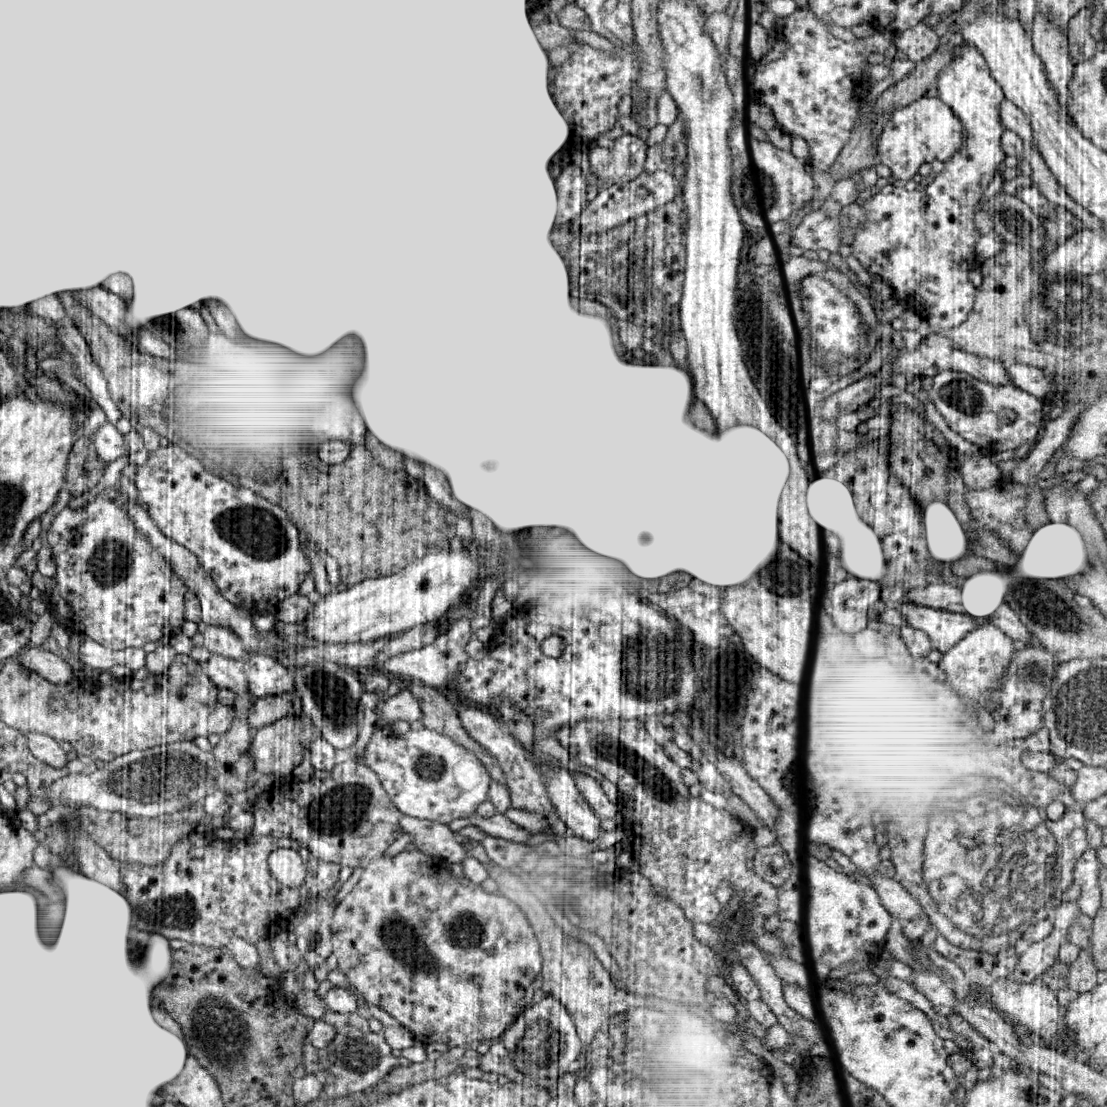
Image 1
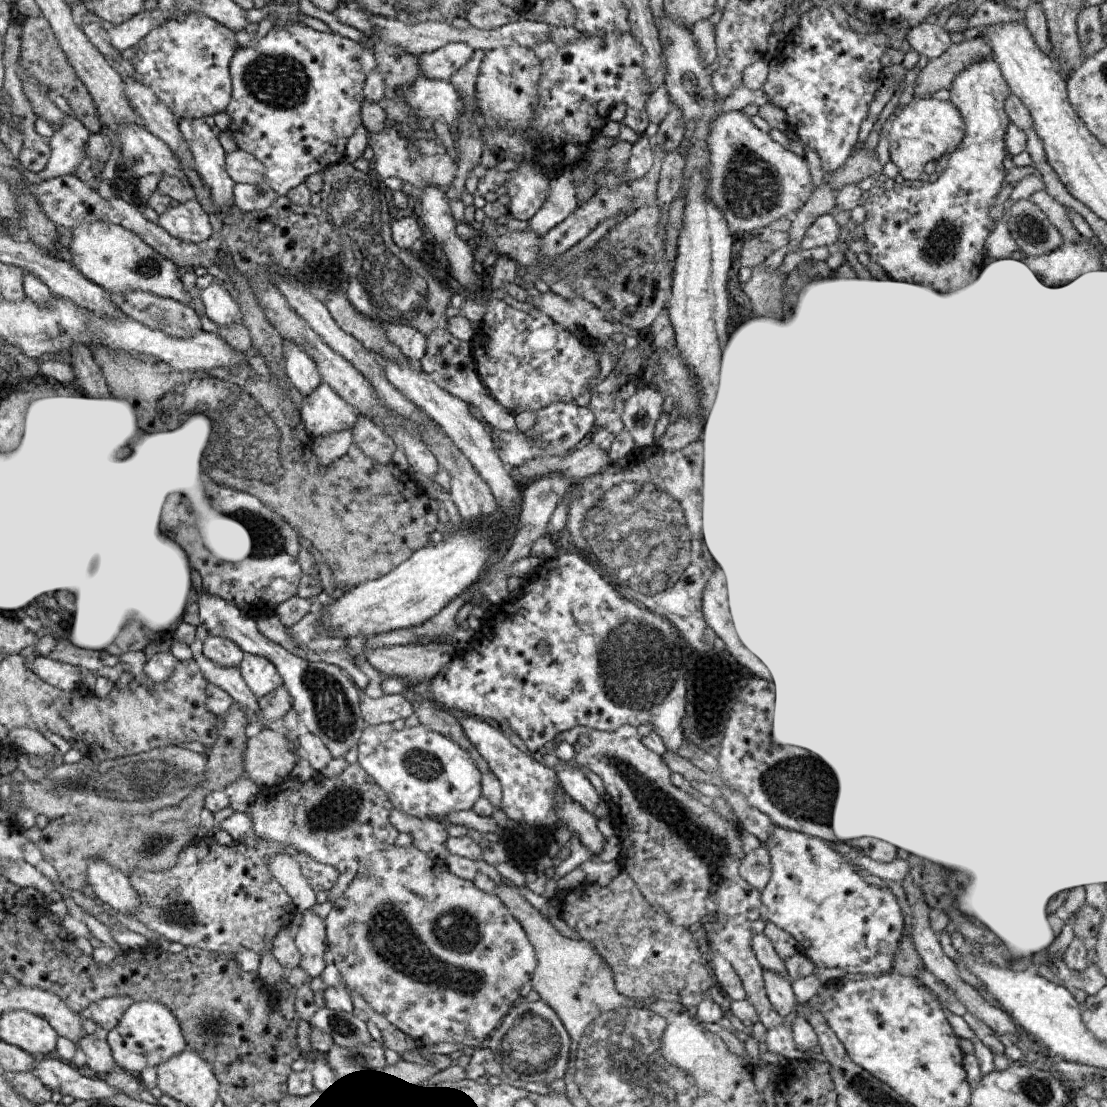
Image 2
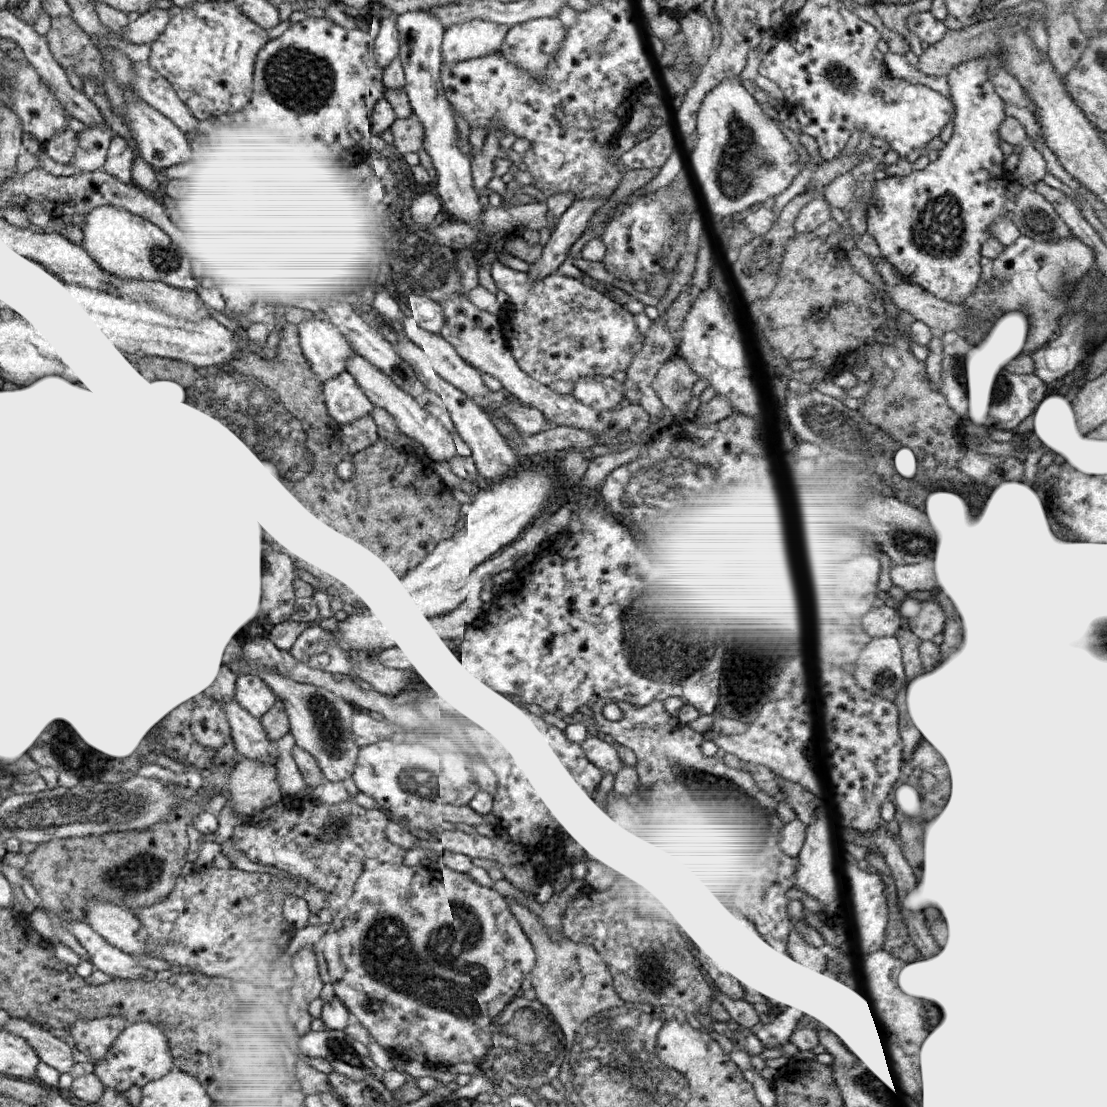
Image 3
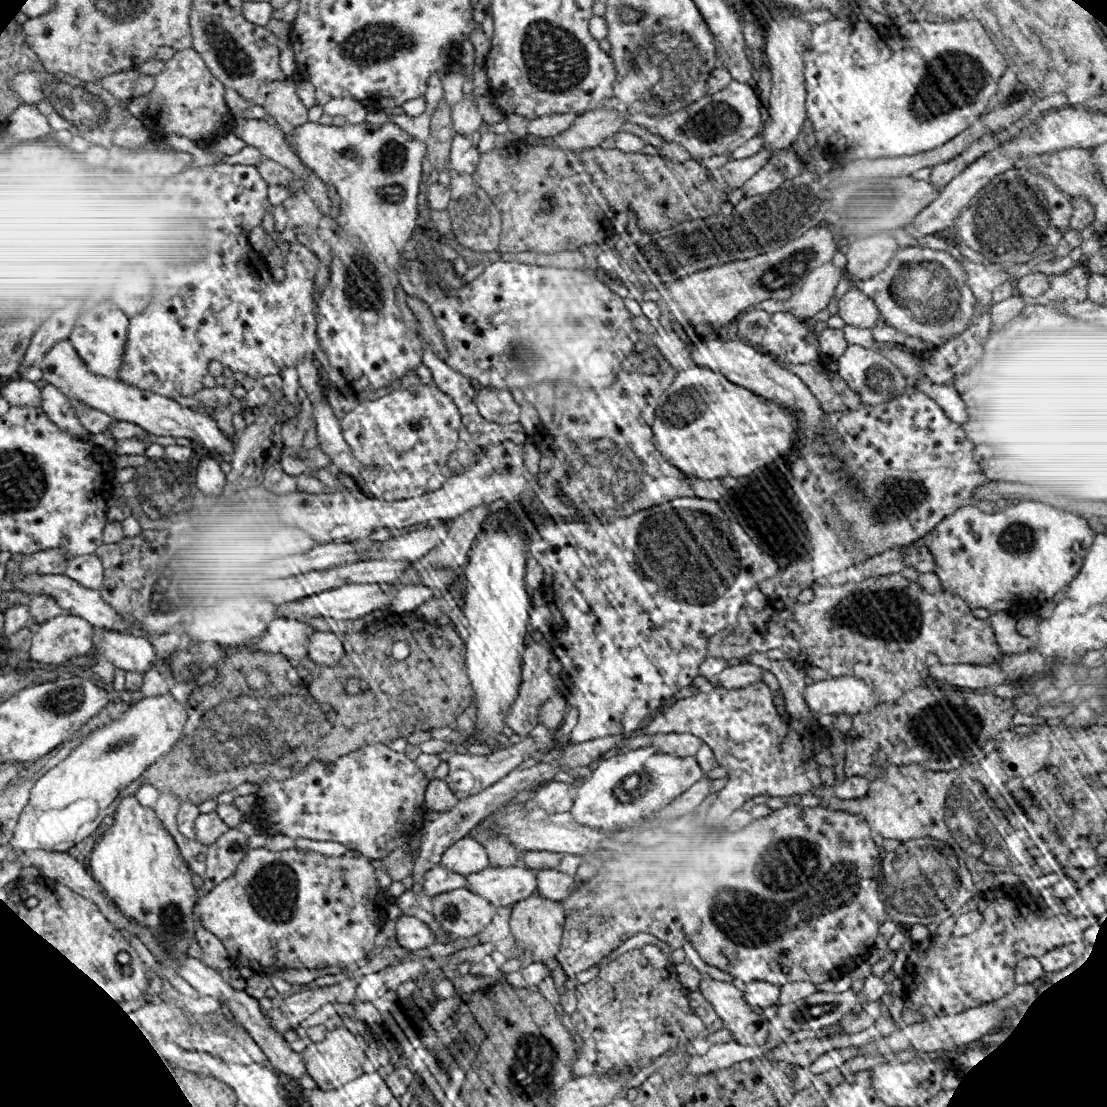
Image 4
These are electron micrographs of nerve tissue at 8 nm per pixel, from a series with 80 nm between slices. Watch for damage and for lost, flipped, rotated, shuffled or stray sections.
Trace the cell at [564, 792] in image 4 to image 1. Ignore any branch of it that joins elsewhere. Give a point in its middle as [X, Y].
[400, 708]

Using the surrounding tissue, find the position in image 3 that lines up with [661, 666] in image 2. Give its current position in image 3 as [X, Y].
[695, 635]

